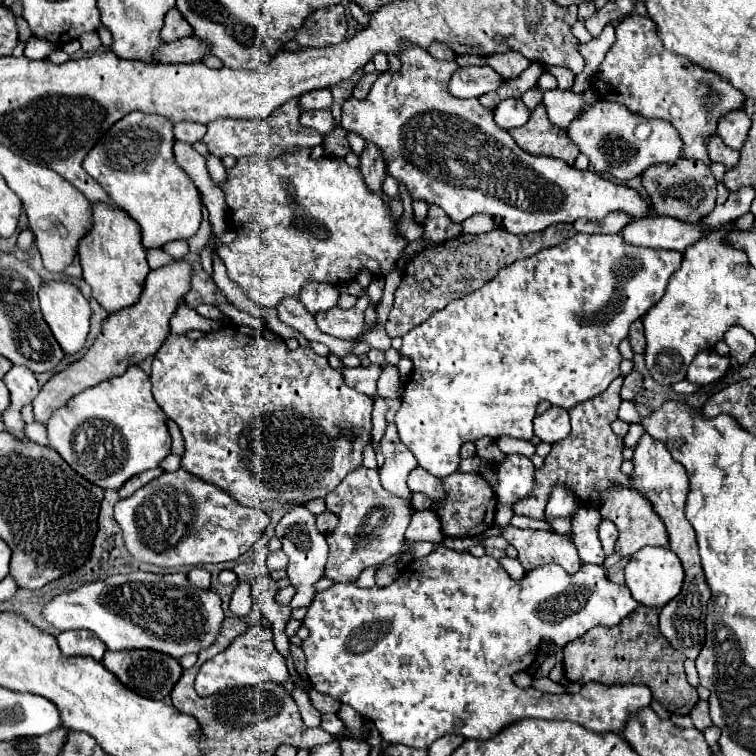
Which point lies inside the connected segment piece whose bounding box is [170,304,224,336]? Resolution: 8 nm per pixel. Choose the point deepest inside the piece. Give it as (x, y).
(185, 319)

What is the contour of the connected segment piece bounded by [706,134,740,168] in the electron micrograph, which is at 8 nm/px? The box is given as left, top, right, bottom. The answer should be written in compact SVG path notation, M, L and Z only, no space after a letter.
M712 134L712 136L706 140L706 148L708 148L708 158L710 158L712 162L724 164L726 168L736 166L736 160L740 158L740 154L738 154L736 150L732 150L730 146L726 146L718 134Z

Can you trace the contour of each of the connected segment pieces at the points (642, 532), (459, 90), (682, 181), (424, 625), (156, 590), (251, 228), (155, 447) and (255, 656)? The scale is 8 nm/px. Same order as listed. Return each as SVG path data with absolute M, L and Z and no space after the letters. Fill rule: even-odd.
M614 484L608 490L604 490L600 494L600 514L604 518L610 518L616 526L618 526L618 540L616 540L616 552L620 556L632 556L634 552L638 552L644 546L666 546L668 544L668 534L666 528L662 524L662 520L656 516L656 512L652 510L650 502L644 500L636 490Z
M466 66L458 68L448 84L448 90L456 98L480 98L482 94L498 90L506 82L508 78L504 78L490 66Z
M682 158L676 164L650 166L642 174L642 186L646 188L652 208L658 216L670 216L686 224L698 224L704 214L710 214L716 206L716 180L710 168L700 160Z
M420 510L412 514L410 526L405 532L405 538L408 543L428 541L436 544L436 550L424 558L418 558L414 562L410 562L408 568L402 570L402 574L398 576L398 580L394 580L390 586L386 588L358 588L354 584L334 584L324 592L318 592L314 598L314 616L306 614L306 626L310 630L310 636L302 642L302 650L306 654L306 674L310 678L310 684L314 690L332 696L334 700L338 700L340 704L348 704L352 706L362 718L368 718L376 724L382 740L386 744L404 744L410 748L428 748L434 740L442 738L444 734L460 734L464 738L474 738L474 740L490 740L494 738L500 730L504 730L506 726L520 722L524 718L544 718L544 720L570 720L576 722L580 726L584 726L586 730L592 732L622 732L626 728L626 722L632 718L632 714L640 712L642 708L650 706L652 702L652 694L646 686L634 686L634 684L624 684L624 686L604 686L604 684L596 684L590 682L586 686L582 686L580 692L576 694L546 694L546 692L538 692L534 688L516 688L512 682L512 674L518 670L526 670L532 662L534 662L534 652L536 646L542 640L552 640L558 646L566 646L568 642L580 638L582 634L586 634L590 628L594 626L616 626L622 618L626 618L628 614L632 614L640 602L636 602L632 598L632 594L628 594L626 586L614 584L608 580L608 576L604 574L602 566L588 566L584 564L580 568L580 572L576 574L566 574L564 568L556 566L556 564L548 564L548 566L540 566L532 572L526 572L524 578L520 580L520 584L516 580L512 580L508 576L508 572L500 566L498 560L490 558L490 556L482 556L482 558L474 558L470 552L456 552L446 548L444 542L444 534L440 530L440 522L436 522L436 514L432 514L430 510Z
M130 572L116 574L100 582L84 584L78 590L60 594L44 604L42 618L56 630L90 630L94 632L110 650L130 650L130 648L152 648L164 654L180 658L188 652L198 652L210 646L220 630L224 612L220 608L220 598L212 590L196 590L190 586L186 574L150 574L150 572Z
M298 150L294 154L284 154L282 158L240 158L238 164L228 170L228 182L224 184L224 194L226 194L226 204L232 210L232 228L238 234L238 238L232 244L222 244L218 248L218 256L222 258L222 262L228 268L228 278L238 284L238 288L256 304L266 306L266 308L278 308L278 304L286 298L286 296L294 296L298 298L302 292L302 286L310 284L310 282L326 282L326 284L344 284L350 280L356 280L360 270L368 270L374 278L384 278L388 276L394 268L396 262L402 254L402 250L406 248L406 238L400 234L398 230L398 220L400 218L392 218L392 208L386 204L384 194L382 192L372 192L368 190L364 176L360 172L360 168L352 168L348 166L342 158L318 158L318 160L308 160L310 150Z
M130 366L124 376L110 378L68 400L46 424L48 444L78 474L102 488L118 490L126 480L158 468L170 454L166 414L150 392L150 378L140 366Z
M256 624L248 626L246 632L240 634L224 652L216 654L214 658L210 658L200 666L200 672L196 676L196 692L200 696L208 696L222 688L232 688L232 686L258 686L262 682L284 684L288 678L290 674L286 662L272 642L272 628Z

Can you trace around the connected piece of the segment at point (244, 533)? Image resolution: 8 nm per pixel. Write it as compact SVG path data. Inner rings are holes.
M186 470L164 472L130 498L114 506L114 518L124 534L124 546L138 562L160 568L202 566L236 560L266 530L270 518L264 510L232 502L222 490L192 478Z

